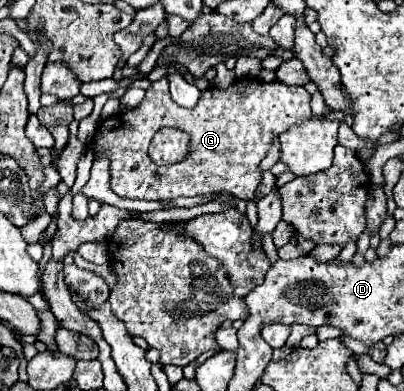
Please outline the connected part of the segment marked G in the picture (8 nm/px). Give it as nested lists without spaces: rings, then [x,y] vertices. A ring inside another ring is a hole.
[[[162,77],[146,89],[146,97],[140,105],[104,119],[90,141],[90,149],[96,157],[108,157],[112,165],[112,187],[120,197],[164,201],[226,191],[248,201],[254,197],[262,179],[258,165],[270,151],[274,139],[310,117],[310,93],[300,85],[292,87],[282,81],[264,83],[242,79],[230,89],[206,89],[202,101],[190,111],[174,105],[168,91],[168,79]],[[162,127],[176,127],[190,135],[184,161],[162,167],[150,159],[148,145]]]

